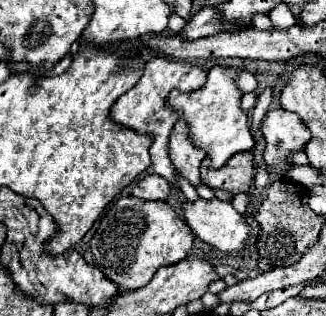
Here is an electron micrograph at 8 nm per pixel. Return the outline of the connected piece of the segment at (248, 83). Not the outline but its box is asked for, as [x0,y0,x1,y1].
[236,69,256,93]

